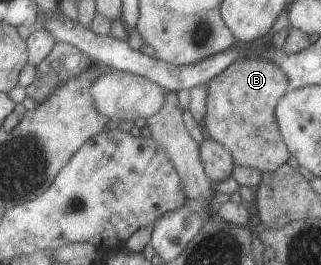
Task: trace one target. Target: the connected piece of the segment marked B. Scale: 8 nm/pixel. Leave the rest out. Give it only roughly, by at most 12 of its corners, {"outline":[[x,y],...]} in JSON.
{"outline":[[244,56],[207,82],[201,160],[290,159],[275,114],[290,90],[272,60]]}

